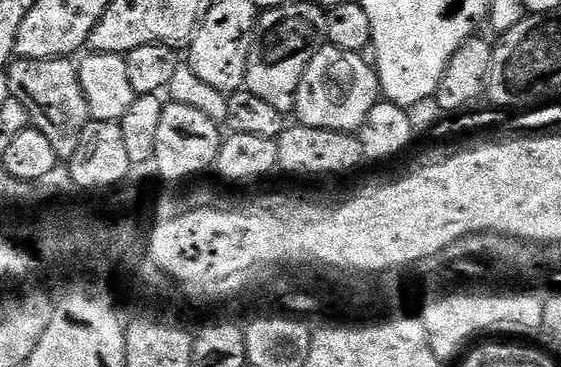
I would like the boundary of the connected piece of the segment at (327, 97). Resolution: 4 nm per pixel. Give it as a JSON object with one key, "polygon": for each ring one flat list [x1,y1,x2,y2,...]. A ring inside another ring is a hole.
{"polygon":[[329,44,318,50,302,75,302,83,298,83,295,120,306,127,322,127,326,131,359,131,366,123,366,115,370,115,382,97,376,70,364,59,361,54,342,51]]}

